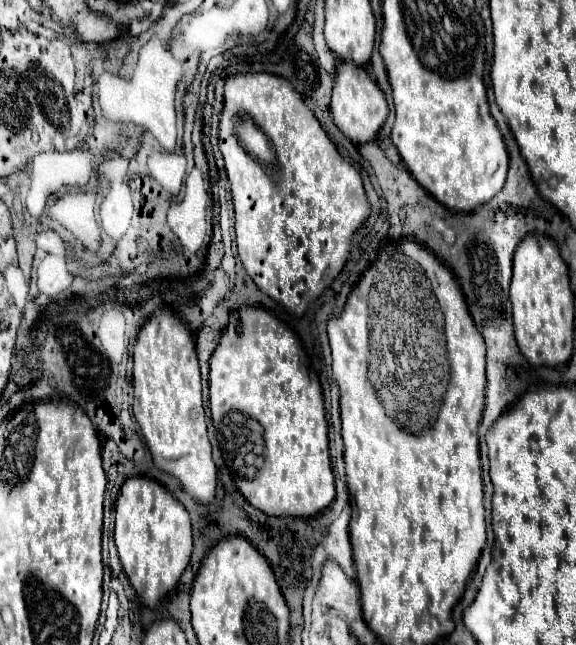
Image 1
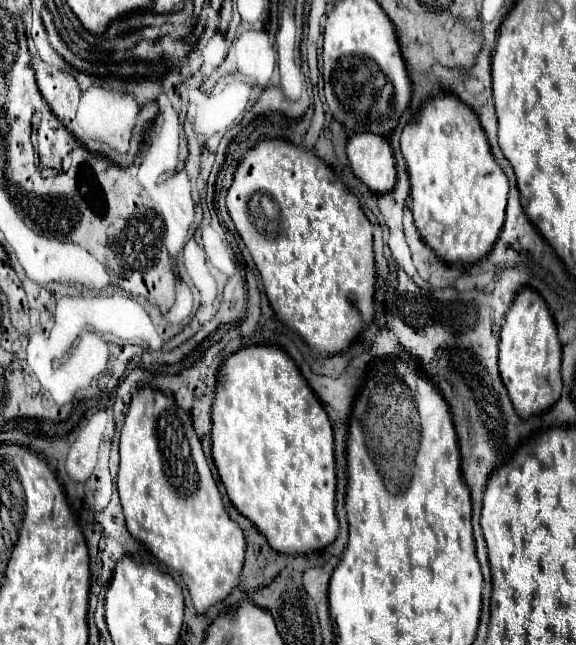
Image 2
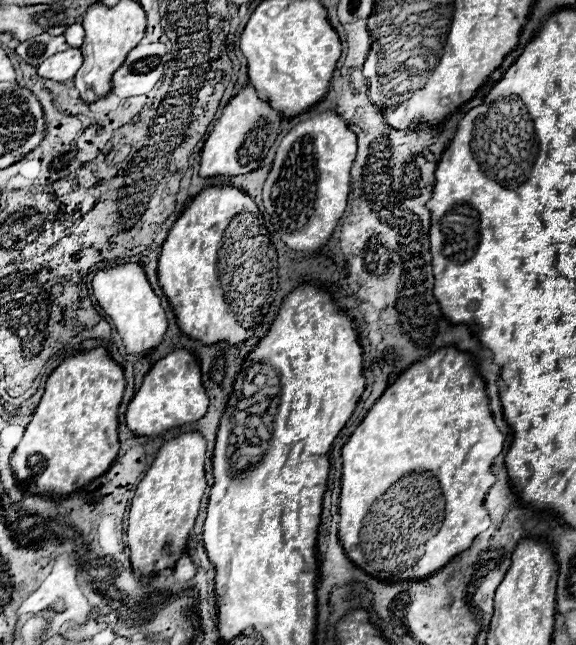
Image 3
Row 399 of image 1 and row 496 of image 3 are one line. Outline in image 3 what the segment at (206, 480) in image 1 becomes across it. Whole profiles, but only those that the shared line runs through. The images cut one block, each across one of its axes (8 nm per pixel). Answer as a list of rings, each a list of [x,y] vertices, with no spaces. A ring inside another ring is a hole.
[[[186,432],[162,444],[150,470],[140,480],[130,514],[128,514],[128,546],[130,562],[136,574],[156,576],[164,568],[172,568],[182,556],[190,530],[194,528],[200,500],[206,488],[204,478],[204,456],[206,440],[200,432]]]

